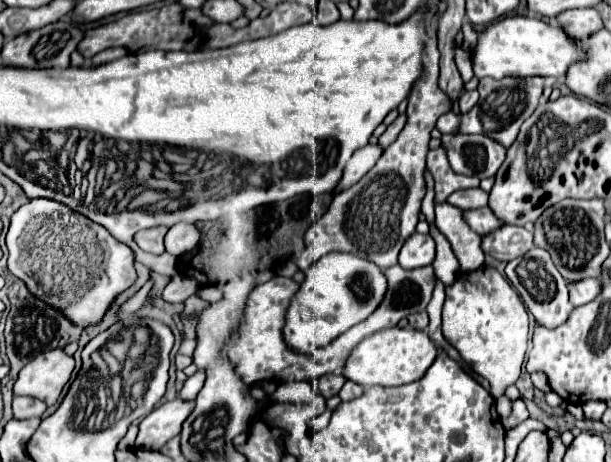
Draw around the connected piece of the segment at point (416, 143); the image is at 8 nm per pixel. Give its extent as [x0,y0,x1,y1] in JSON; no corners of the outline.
[298,16,452,272]

